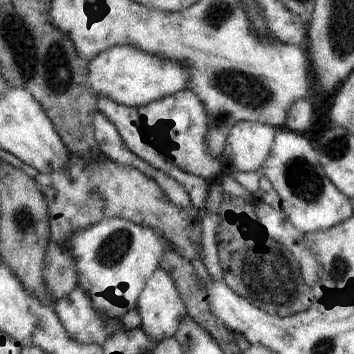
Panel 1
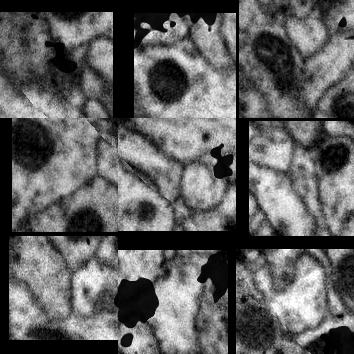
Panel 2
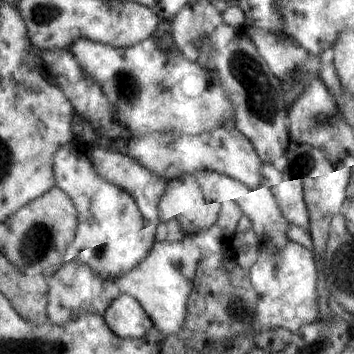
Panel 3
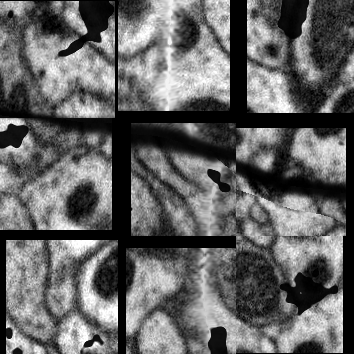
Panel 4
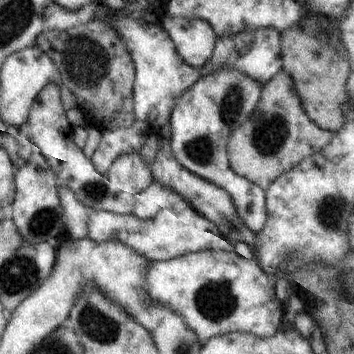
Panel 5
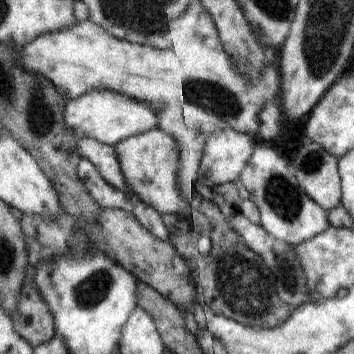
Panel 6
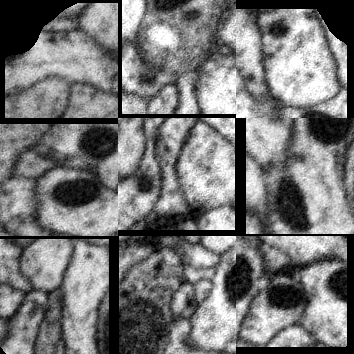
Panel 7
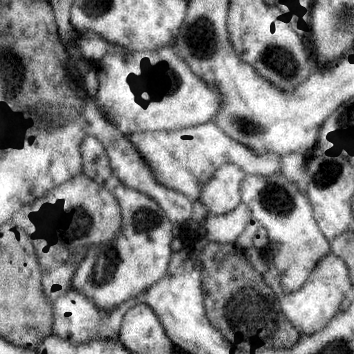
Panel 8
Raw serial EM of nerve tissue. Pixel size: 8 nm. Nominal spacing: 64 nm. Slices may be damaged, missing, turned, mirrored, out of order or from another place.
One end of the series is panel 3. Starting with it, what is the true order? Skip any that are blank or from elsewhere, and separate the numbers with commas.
3, 2, 5, 8, 7, 4, 1, 6

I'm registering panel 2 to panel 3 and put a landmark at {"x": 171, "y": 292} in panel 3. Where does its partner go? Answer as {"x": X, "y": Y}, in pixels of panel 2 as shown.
{"x": 180, "y": 310}

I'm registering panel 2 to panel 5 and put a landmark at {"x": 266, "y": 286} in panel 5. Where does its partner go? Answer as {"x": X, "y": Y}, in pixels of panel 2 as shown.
{"x": 94, "y": 92}

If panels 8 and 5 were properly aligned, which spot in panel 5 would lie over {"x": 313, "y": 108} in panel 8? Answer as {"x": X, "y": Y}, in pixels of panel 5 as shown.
{"x": 63, "y": 284}

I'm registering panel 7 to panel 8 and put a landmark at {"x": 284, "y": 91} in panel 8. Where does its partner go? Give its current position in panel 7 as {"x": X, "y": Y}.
{"x": 342, "y": 216}

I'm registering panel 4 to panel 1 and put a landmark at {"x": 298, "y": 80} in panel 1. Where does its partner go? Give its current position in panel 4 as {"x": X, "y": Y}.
{"x": 275, "y": 105}

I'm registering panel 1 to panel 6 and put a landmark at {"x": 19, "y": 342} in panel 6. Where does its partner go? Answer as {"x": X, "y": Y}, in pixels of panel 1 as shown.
{"x": 38, "y": 305}

